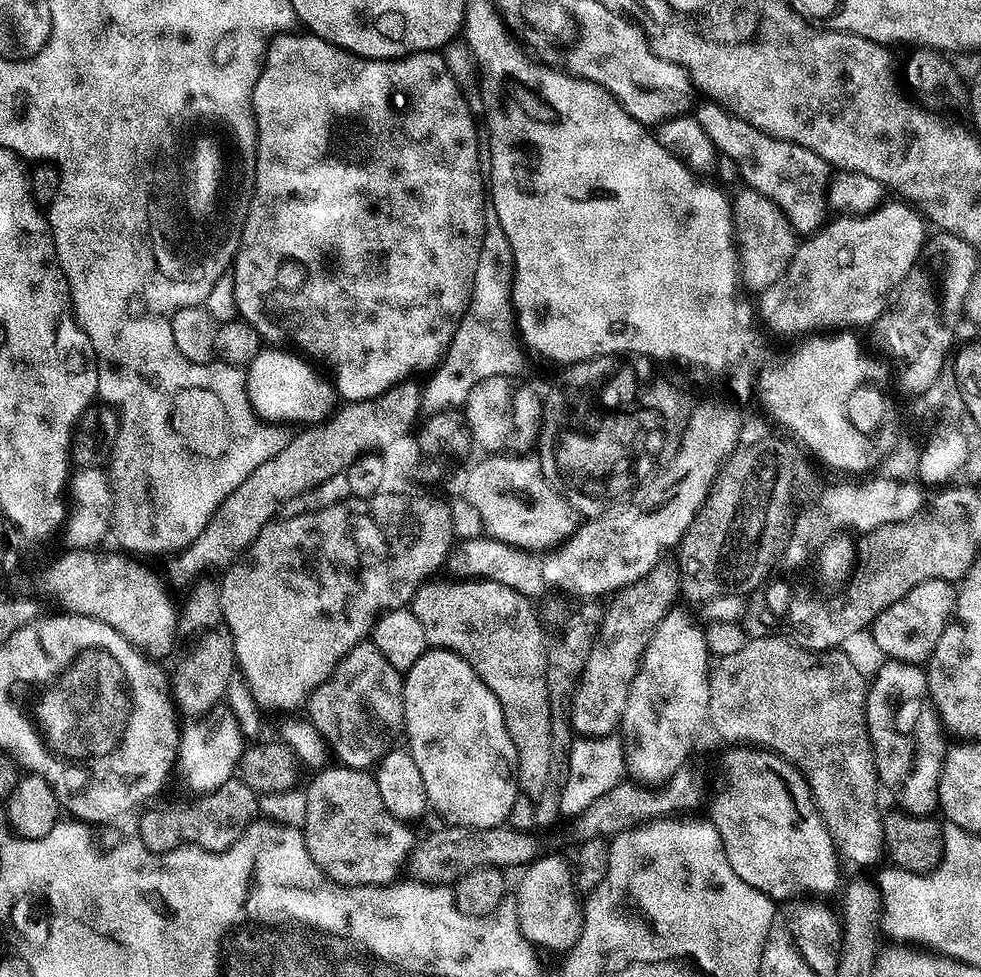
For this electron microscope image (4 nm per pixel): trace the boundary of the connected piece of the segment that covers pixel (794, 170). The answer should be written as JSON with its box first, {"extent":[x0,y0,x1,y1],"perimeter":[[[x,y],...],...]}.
{"extent":[695,103,830,234],"perimeter":[[[703,103],[695,105],[696,121],[702,126],[702,130],[706,130],[719,155],[734,158],[740,171],[740,180],[747,187],[758,190],[758,194],[766,194],[770,202],[778,205],[797,234],[811,234],[823,228],[830,212],[827,204],[829,164],[818,158],[814,150],[806,150],[794,142],[766,135],[721,104]]]}

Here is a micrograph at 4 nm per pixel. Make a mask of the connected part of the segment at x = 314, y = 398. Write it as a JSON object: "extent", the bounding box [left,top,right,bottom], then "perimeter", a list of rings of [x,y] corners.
{"extent":[248,350,338,426],"perimeter":[[[261,350],[254,362],[248,365],[248,397],[252,407],[269,421],[287,422],[289,425],[311,426],[327,420],[338,400],[333,385],[314,372],[307,361],[280,352],[283,351]]]}

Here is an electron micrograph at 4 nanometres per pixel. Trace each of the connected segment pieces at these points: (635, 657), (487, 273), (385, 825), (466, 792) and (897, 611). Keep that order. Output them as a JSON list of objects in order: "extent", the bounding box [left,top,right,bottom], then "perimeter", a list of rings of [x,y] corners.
[{"extent":[572,563,681,737],"perimeter":[[[667,563],[656,564],[654,570],[650,570],[643,580],[629,584],[627,588],[621,588],[615,593],[613,600],[616,601],[610,606],[607,605],[600,632],[597,634],[590,656],[586,659],[586,666],[580,674],[580,681],[573,696],[572,730],[577,737],[611,736],[619,729],[620,719],[626,710],[626,698],[630,698],[630,686],[638,674],[646,646],[652,641],[658,622],[662,622],[664,615],[673,608],[681,595],[679,567],[675,563]]]},{"extent":[423,210,521,413],"perimeter":[[[488,210],[484,214],[484,237],[482,238],[482,250],[478,254],[478,271],[474,273],[474,290],[470,298],[470,306],[462,318],[462,322],[456,324],[454,338],[450,346],[444,351],[444,359],[440,361],[431,373],[432,378],[423,389],[425,407],[429,413],[441,412],[447,408],[460,408],[470,398],[470,390],[478,386],[486,378],[495,376],[515,377],[520,368],[521,345],[518,343],[518,333],[514,323],[512,310],[512,251],[510,242],[498,222],[498,214]]]},{"extent":[302,767,418,886],"perimeter":[[[335,767],[319,769],[306,785],[306,822],[302,829],[306,850],[310,850],[310,858],[314,858],[321,873],[335,884],[392,886],[401,879],[400,871],[409,863],[418,839],[405,821],[386,810],[371,771]]]},{"extent":[403,647,518,828],"perimeter":[[[429,647],[428,651],[403,673],[404,736],[406,747],[426,782],[429,809],[444,819],[443,823],[458,828],[499,828],[507,821],[510,806],[518,794],[516,751],[502,718],[498,698],[478,678],[478,674],[458,654],[445,648]]]},{"extent":[870,580,956,665],"perimeter":[[[931,580],[914,586],[906,598],[898,598],[894,606],[886,606],[882,614],[872,618],[870,633],[881,657],[923,665],[932,656],[934,646],[938,646],[944,627],[953,619],[955,606],[956,592],[947,580]]]}]

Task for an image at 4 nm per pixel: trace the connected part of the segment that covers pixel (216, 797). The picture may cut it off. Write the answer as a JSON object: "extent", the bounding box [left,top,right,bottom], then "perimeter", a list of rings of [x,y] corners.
{"extent":[139,778,260,853],"perimeter":[[[239,778],[228,780],[213,792],[192,799],[196,800],[176,800],[173,804],[160,804],[157,808],[145,807],[139,813],[139,843],[155,853],[185,846],[201,848],[207,852],[225,852],[234,846],[234,842],[238,842],[238,838],[257,819],[260,811],[258,793]]]}

